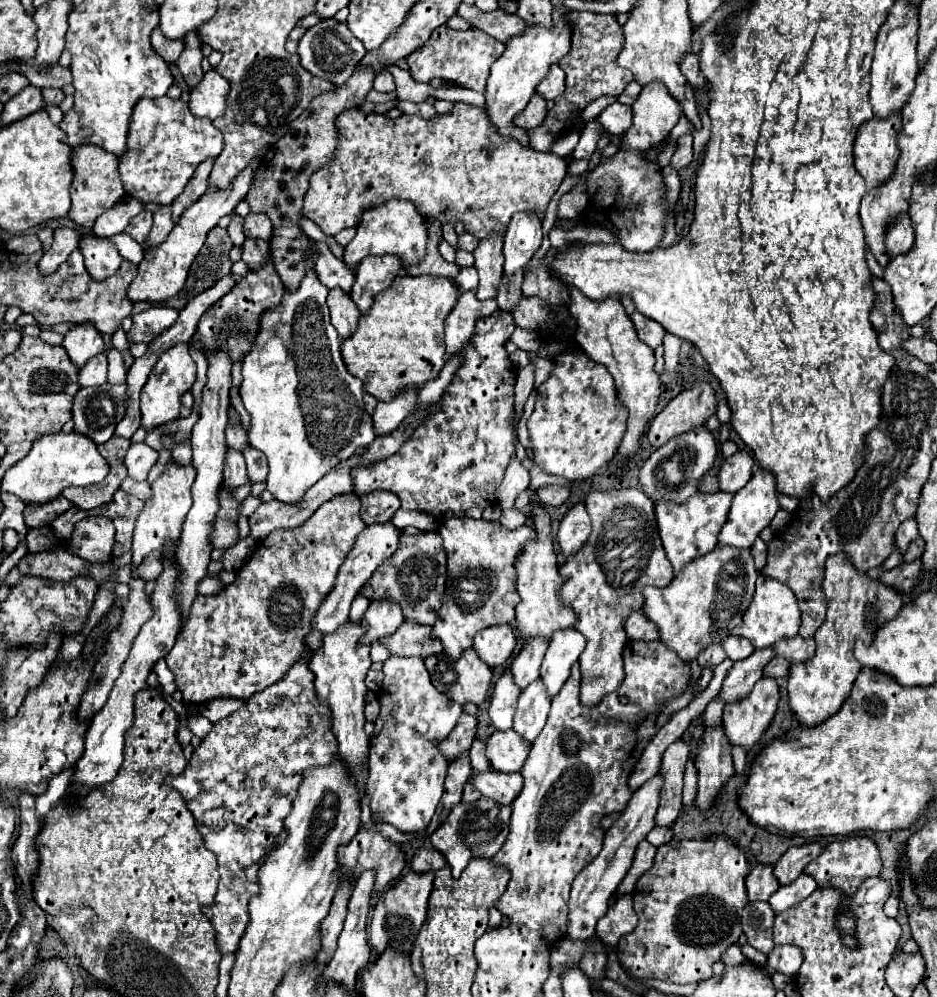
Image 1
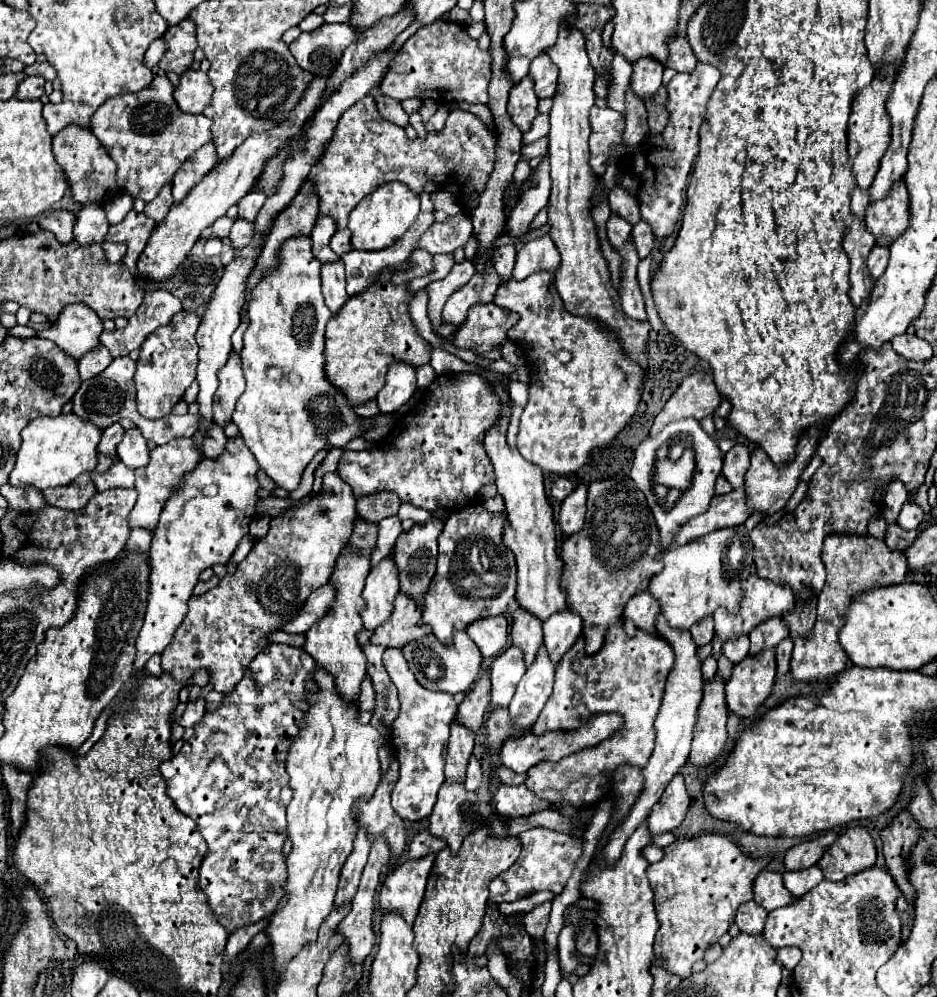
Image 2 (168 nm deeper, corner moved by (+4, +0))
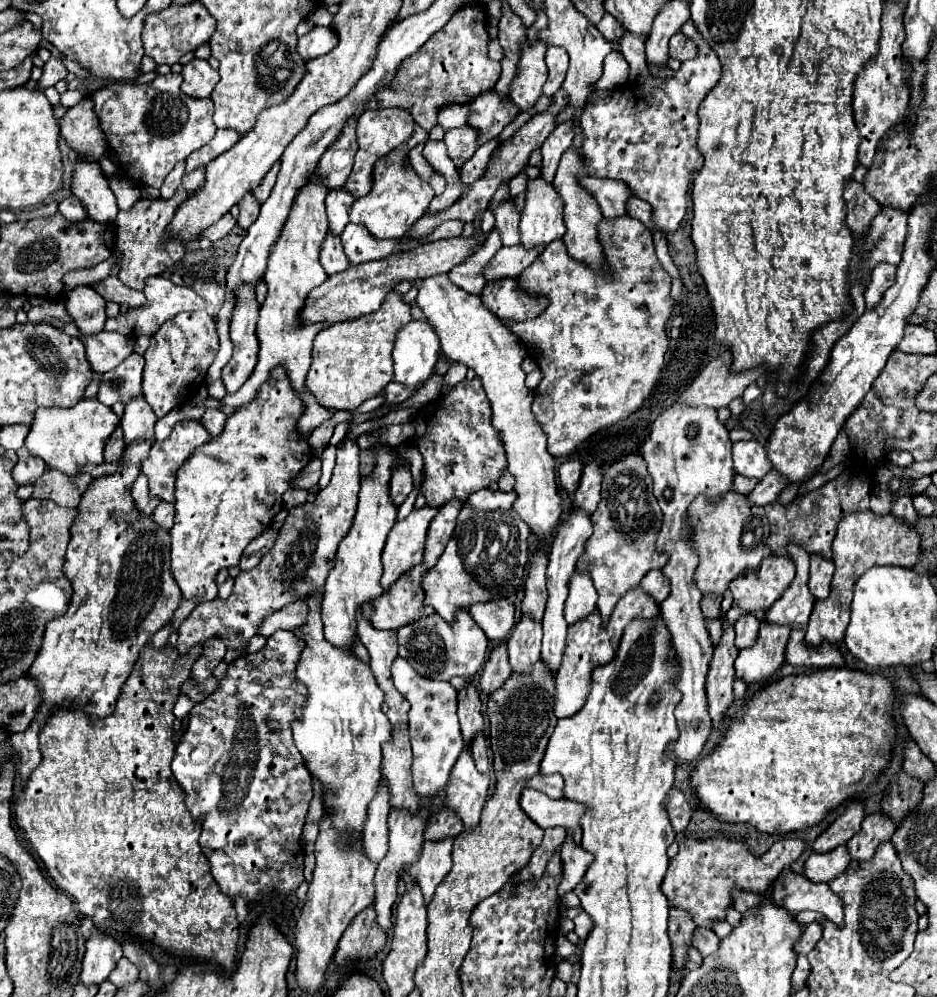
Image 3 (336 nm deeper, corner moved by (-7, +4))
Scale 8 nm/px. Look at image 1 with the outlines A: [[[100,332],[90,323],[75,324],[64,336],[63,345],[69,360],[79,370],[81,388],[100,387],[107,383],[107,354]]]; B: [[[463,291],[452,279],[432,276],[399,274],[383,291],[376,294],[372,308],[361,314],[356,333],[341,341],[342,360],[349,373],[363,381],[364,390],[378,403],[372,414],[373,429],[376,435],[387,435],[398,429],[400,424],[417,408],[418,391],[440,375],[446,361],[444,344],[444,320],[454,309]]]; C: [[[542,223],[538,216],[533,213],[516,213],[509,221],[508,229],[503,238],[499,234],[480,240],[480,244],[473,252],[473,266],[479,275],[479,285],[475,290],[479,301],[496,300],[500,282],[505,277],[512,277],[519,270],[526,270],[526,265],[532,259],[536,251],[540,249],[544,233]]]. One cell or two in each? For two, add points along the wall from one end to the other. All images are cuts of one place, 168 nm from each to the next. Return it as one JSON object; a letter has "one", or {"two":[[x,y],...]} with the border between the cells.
{"A":{"two":[[105,353],[95,354],[79,370]]},"B":{"two":[[417,392],[413,388],[407,388],[390,400],[378,402]]},"C":{"two":[[503,238],[502,269],[505,275]]}}

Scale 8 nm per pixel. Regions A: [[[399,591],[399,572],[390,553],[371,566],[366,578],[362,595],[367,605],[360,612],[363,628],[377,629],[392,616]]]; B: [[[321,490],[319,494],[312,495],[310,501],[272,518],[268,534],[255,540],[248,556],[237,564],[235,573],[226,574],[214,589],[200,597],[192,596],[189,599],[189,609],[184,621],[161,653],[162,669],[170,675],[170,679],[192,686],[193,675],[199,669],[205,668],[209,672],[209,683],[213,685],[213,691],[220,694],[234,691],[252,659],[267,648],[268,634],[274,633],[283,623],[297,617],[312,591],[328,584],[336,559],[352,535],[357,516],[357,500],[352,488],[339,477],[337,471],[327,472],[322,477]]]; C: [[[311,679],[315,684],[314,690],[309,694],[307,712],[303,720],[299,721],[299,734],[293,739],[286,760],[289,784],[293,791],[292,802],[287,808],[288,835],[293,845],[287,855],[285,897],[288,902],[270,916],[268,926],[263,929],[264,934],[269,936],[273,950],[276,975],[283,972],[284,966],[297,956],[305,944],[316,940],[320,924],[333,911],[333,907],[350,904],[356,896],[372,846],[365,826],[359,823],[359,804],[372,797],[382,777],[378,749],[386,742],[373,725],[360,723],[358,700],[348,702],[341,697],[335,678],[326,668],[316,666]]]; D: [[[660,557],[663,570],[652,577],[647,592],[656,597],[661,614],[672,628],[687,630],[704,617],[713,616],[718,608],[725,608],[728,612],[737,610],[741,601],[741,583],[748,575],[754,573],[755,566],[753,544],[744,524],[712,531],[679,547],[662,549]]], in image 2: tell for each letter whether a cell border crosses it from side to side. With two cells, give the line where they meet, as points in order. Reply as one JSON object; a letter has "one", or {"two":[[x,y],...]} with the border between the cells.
{"A":"one","B":"one","C":{"two":[[359,825],[353,838],[352,848],[340,869],[333,900],[334,906]]},"D":"one"}

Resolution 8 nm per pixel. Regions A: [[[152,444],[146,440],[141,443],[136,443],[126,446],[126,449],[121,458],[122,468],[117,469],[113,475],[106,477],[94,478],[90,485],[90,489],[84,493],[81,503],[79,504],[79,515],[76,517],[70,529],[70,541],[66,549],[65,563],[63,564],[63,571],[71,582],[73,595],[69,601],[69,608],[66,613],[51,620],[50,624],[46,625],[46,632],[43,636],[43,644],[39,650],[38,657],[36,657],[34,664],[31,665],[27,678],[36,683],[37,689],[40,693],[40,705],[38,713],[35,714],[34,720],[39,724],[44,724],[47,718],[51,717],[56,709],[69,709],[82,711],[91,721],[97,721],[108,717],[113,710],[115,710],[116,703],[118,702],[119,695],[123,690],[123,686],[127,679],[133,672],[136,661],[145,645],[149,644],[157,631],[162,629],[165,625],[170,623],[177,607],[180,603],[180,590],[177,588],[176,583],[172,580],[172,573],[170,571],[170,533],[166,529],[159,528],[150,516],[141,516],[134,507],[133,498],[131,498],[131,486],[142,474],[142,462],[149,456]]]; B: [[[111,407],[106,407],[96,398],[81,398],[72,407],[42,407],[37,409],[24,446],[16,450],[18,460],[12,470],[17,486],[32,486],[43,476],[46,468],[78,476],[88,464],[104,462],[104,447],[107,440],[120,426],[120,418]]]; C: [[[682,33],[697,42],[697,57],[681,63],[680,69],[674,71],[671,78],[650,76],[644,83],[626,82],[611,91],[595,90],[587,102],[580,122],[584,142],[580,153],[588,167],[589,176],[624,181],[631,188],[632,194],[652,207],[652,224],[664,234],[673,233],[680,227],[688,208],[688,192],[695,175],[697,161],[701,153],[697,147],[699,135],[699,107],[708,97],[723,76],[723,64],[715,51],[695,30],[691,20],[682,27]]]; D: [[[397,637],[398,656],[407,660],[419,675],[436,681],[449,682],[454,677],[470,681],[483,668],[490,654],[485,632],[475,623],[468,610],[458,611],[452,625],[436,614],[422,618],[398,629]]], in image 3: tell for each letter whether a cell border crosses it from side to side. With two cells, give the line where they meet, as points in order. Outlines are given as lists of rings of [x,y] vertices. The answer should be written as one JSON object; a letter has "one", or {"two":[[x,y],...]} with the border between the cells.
{"A":"one","B":{"two":[[23,446],[32,456],[39,458],[46,467]]},"C":"one","D":"one"}

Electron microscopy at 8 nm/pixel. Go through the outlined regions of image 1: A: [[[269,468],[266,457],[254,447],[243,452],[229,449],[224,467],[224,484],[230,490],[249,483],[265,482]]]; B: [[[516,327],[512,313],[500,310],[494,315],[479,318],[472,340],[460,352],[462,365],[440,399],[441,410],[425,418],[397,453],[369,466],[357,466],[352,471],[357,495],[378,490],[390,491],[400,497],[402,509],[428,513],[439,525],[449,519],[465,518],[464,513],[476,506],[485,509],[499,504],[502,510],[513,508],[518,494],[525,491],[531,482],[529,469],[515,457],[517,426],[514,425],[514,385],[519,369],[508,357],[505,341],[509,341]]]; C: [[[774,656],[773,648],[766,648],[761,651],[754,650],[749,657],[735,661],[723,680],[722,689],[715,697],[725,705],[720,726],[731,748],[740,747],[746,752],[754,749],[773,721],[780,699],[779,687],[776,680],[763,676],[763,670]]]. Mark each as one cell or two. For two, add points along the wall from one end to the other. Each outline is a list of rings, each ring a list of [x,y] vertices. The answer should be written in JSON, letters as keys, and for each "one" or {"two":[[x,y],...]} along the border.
{"A":{"two":[[243,452],[242,455],[249,480]]},"B":{"two":[[514,456],[505,468],[504,476],[496,492],[497,503]]},"C":{"two":[[763,676],[743,699],[728,703],[725,706]]}}

